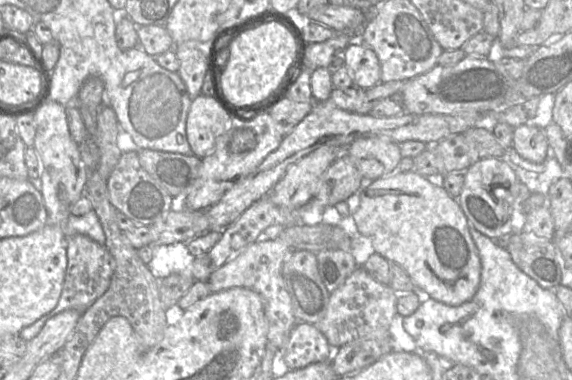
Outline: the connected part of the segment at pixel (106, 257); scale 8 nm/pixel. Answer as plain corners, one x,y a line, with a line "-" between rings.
75,234
67,236
67,269
64,284
56,307
33,324
21,329
19,336
26,342
36,337
48,319
67,309
84,313
109,288
115,269
115,261
105,245
100,245
89,236

